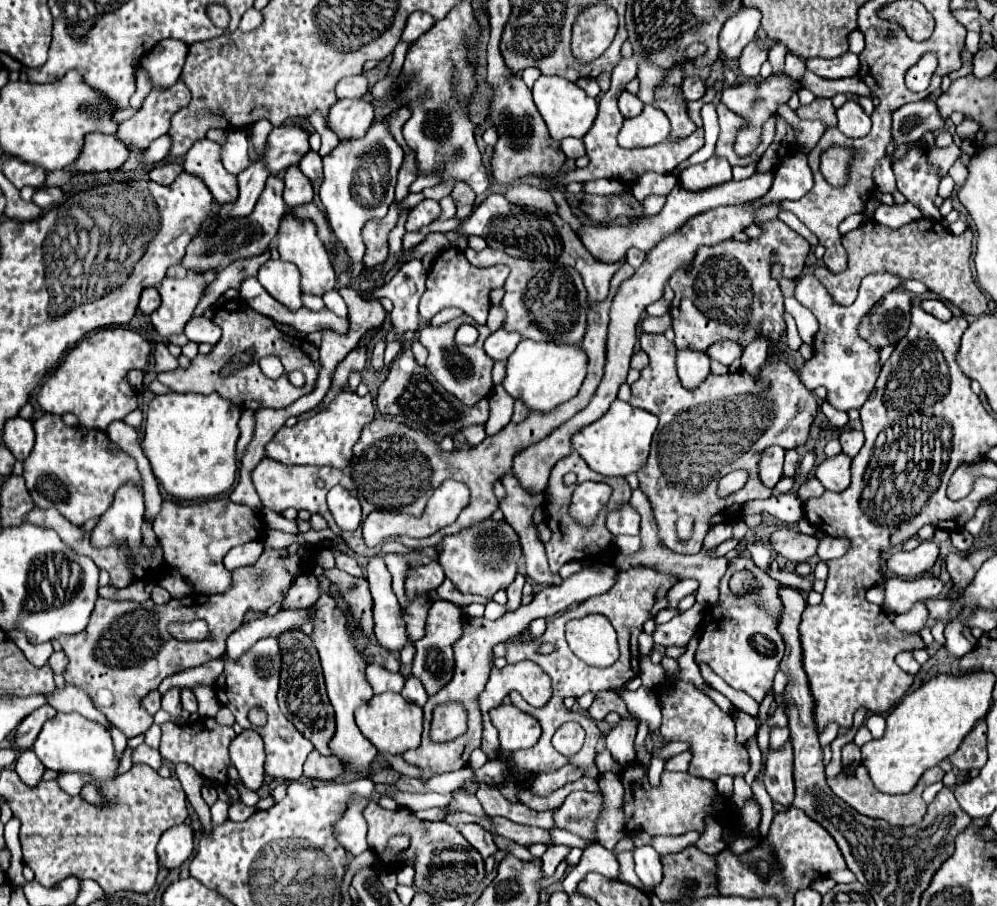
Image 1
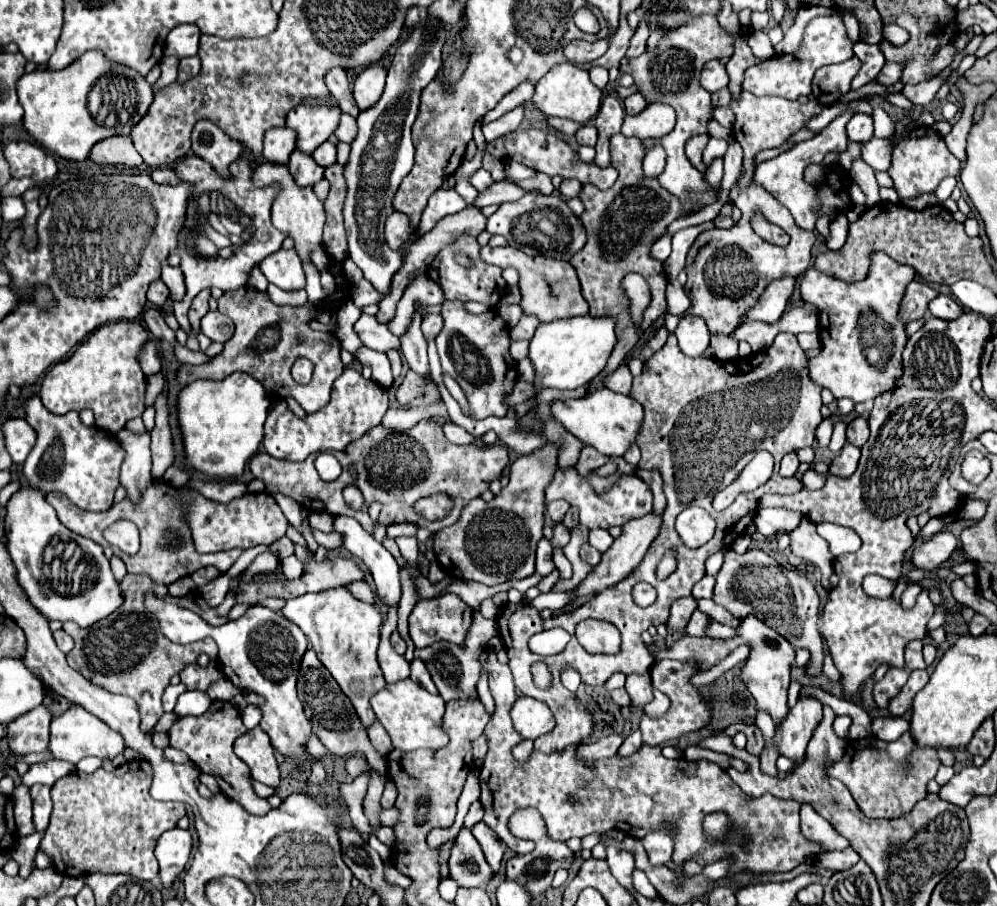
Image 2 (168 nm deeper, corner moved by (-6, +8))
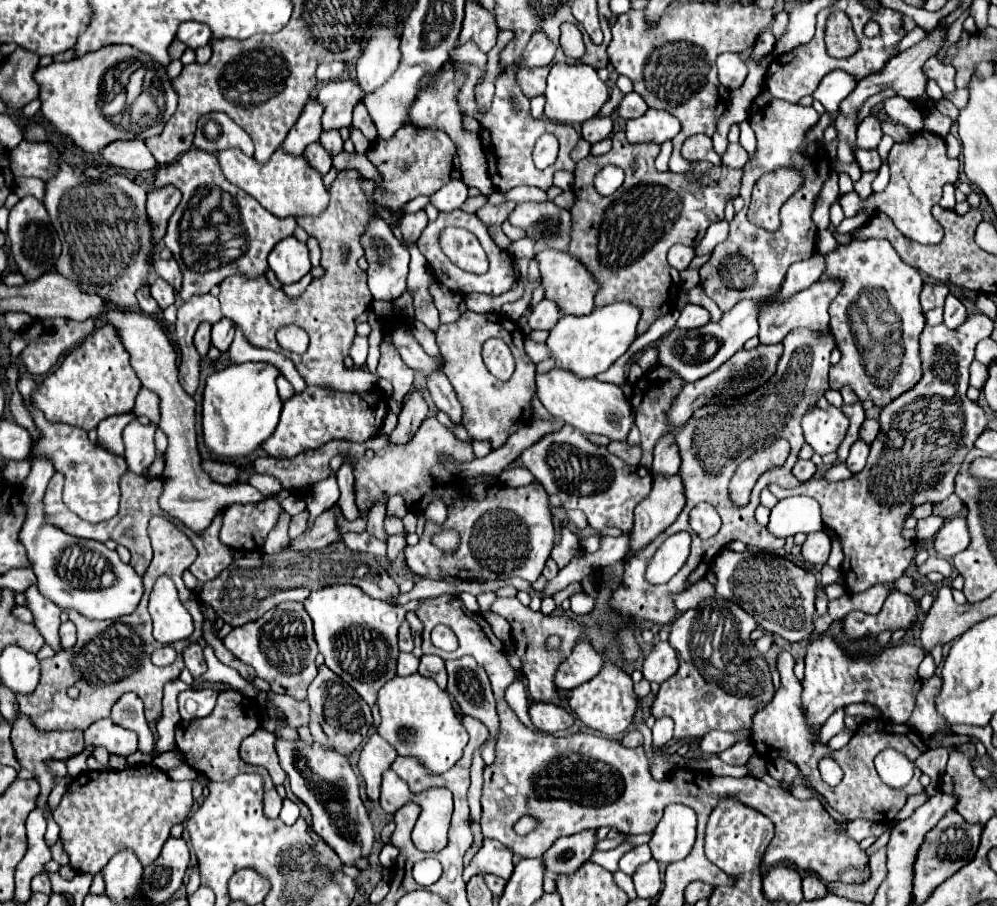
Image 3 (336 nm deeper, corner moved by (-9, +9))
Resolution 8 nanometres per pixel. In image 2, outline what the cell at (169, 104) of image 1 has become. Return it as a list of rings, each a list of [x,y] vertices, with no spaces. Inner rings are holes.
[[[185,57],[179,65],[179,81],[187,81],[199,73],[199,57]]]

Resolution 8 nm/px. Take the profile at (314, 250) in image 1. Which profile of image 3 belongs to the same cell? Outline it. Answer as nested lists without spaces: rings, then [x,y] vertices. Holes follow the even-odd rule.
[[[278,148],[266,164],[258,164],[254,158],[242,154],[240,150],[218,152],[218,160],[224,170],[224,176],[232,184],[246,190],[278,218],[318,216],[328,208],[328,188],[324,186],[322,176],[314,168],[310,168],[304,158],[290,156],[282,148]]]

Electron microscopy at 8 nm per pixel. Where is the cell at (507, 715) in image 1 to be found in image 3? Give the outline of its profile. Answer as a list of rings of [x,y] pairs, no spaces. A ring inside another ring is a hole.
[[[534,702],[528,708],[528,716],[532,720],[532,724],[546,732],[546,734],[554,734],[560,730],[566,730],[572,726],[574,718],[570,716],[570,712],[566,708],[554,706],[554,704],[544,704],[544,702]]]

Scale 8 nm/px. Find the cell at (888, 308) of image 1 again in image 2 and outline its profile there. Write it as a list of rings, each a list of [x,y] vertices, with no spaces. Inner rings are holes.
[[[919,281],[909,283],[909,287],[905,291],[905,299],[901,303],[901,321],[909,323],[915,319],[921,319],[927,313],[929,301],[935,299],[937,295],[939,293],[925,283],[919,283]]]

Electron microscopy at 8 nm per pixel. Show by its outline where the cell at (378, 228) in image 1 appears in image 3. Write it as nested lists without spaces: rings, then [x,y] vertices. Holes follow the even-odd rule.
[[[418,210],[416,214],[406,214],[400,218],[400,232],[402,232],[402,238],[404,242],[416,242],[422,234],[422,230],[426,228],[428,224],[428,216],[424,210]]]

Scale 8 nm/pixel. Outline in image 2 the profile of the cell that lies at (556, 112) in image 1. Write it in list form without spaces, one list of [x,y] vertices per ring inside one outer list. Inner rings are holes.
[[[563,63],[563,65],[555,65],[535,87],[533,93],[533,105],[535,109],[539,109],[543,115],[547,117],[565,117],[577,123],[587,123],[589,119],[593,119],[601,107],[601,89],[597,89],[591,81],[589,81],[589,73],[573,63]]]

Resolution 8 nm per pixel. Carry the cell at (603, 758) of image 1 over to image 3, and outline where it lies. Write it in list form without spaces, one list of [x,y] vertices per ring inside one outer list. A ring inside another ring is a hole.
[[[628,730],[624,736],[622,736],[622,740],[620,740],[620,744],[622,746],[626,746],[626,748],[634,748],[634,746],[640,746],[644,740],[642,740],[642,734],[638,732],[638,730]]]

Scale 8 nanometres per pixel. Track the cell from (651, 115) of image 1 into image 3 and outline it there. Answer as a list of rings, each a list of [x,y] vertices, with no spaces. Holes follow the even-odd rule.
[[[650,108],[644,116],[632,118],[626,122],[626,138],[632,144],[638,142],[656,142],[662,144],[672,140],[680,132],[680,122],[666,110]]]

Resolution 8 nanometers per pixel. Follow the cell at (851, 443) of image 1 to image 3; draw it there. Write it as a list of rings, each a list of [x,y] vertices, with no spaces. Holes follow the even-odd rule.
[[[864,420],[862,428],[860,428],[860,440],[864,440],[864,442],[870,444],[870,442],[876,438],[878,430],[880,430],[878,420]]]

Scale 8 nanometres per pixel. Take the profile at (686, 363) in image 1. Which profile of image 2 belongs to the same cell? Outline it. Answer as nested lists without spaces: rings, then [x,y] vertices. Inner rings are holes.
[[[683,315],[675,329],[675,337],[679,339],[681,351],[689,357],[701,357],[705,347],[709,347],[709,329],[697,315]]]

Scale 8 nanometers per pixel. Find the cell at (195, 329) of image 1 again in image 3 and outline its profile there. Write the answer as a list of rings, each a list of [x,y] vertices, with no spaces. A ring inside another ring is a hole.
[[[222,318],[220,322],[212,324],[212,344],[214,344],[220,352],[228,350],[230,342],[232,342],[232,338],[234,338],[234,332],[236,332],[236,324],[234,324],[232,320],[228,320],[228,318]]]

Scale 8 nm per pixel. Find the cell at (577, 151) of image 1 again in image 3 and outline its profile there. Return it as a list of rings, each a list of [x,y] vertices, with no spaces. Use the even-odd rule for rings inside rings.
[[[592,118],[592,120],[582,124],[582,138],[588,140],[590,144],[596,144],[596,142],[610,136],[612,126],[614,124],[612,124],[610,118]]]

